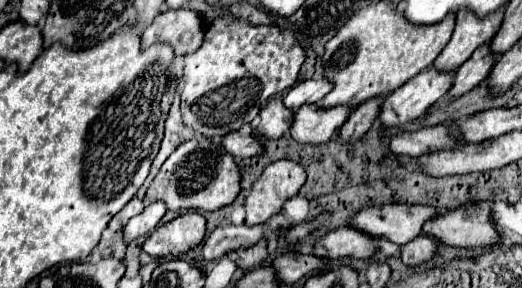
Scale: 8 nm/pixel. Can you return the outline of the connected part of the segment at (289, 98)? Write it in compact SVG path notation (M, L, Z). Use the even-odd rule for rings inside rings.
M320 76L320 78L310 78L310 80L304 80L304 82L298 82L296 86L292 86L286 94L284 94L284 98L282 98L282 102L284 102L284 106L288 108L288 110L292 110L292 112L296 112L300 106L304 106L304 104L312 104L312 102L318 102L326 92L330 92L332 90L332 84L324 78L324 76Z

